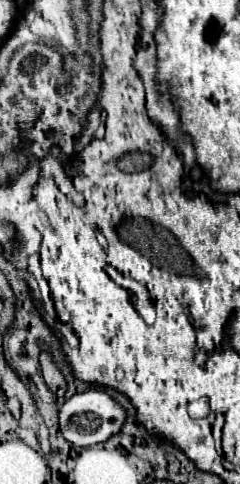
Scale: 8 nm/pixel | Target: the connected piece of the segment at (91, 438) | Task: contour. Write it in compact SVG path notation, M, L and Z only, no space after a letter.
M90 389L84 393L78 393L70 399L60 409L60 431L66 441L80 445L80 447L90 447L102 441L108 441L112 435L118 435L122 431L122 425L126 421L126 411L120 403L116 403L106 391L102 389Z

